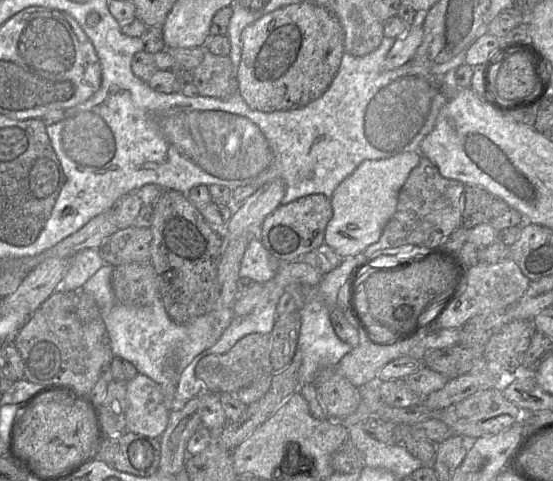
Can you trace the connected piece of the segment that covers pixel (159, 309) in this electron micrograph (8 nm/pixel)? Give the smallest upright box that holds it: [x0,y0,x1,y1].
[81,264,235,386]

